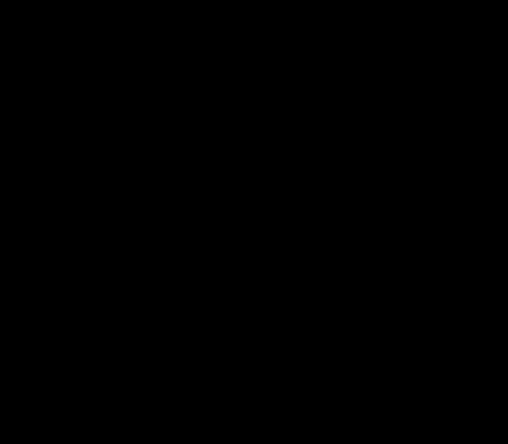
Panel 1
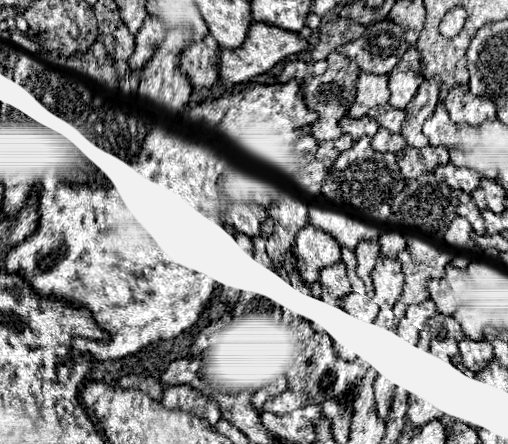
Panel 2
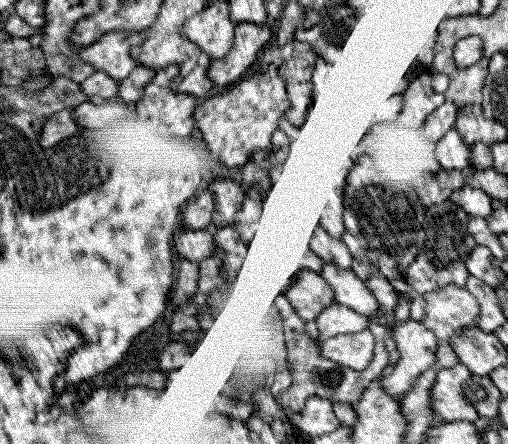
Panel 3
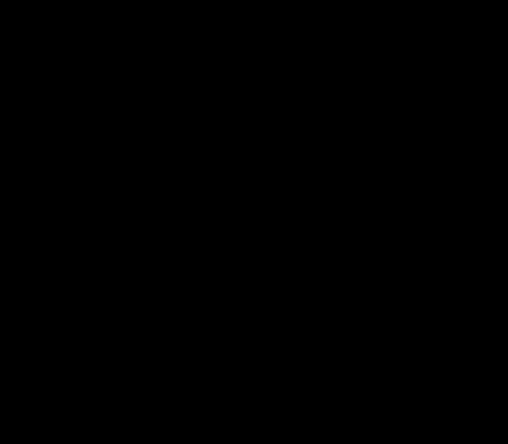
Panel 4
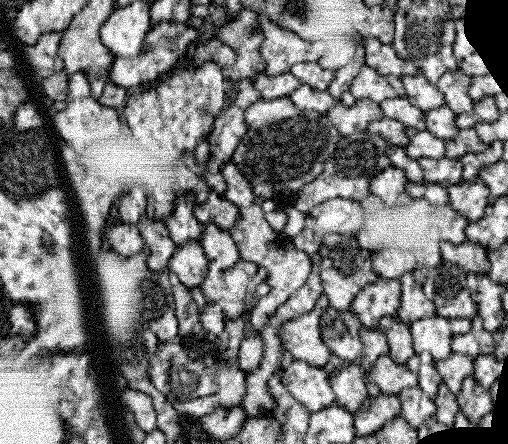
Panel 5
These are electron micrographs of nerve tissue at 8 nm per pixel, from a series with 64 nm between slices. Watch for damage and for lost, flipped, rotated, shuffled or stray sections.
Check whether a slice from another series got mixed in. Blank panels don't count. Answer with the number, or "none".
none

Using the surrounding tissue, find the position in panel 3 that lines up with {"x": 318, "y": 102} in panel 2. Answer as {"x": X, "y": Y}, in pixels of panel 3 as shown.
{"x": 289, "y": 92}

